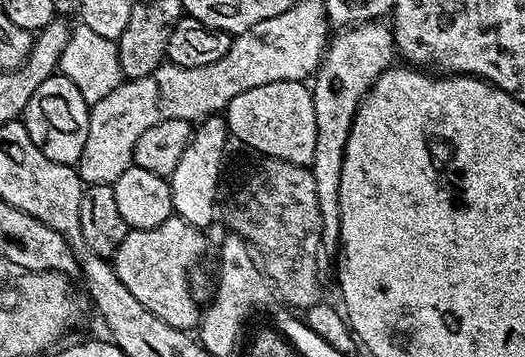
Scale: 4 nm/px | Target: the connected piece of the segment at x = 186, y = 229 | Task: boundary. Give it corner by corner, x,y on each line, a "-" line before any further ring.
171,216
151,230
127,229
124,244
114,254
113,267
120,280
149,312
172,328
193,331
200,322
200,306
190,291
190,269
208,250
208,238
199,227

